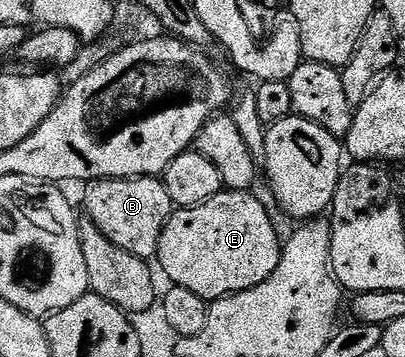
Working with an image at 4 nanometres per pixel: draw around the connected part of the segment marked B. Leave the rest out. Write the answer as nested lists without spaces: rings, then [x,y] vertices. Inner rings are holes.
[[[130,176],[123,180],[94,180],[86,183],[84,215],[115,246],[123,246],[127,254],[135,254],[149,262],[157,255],[163,226],[167,226],[175,205],[165,189],[164,179],[156,176]]]

